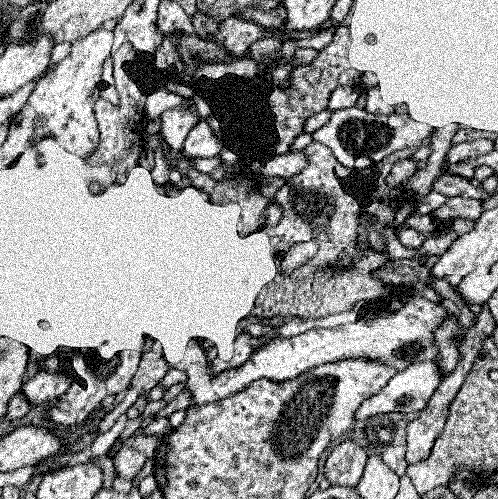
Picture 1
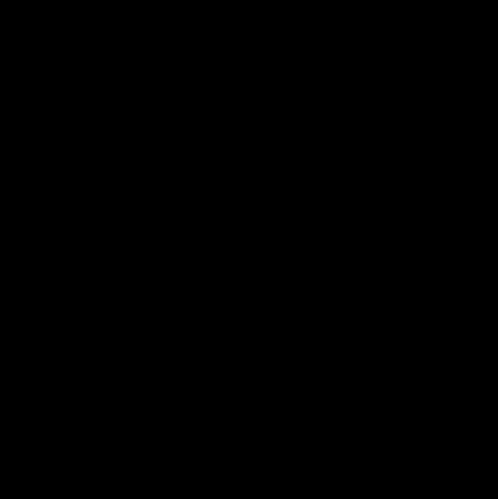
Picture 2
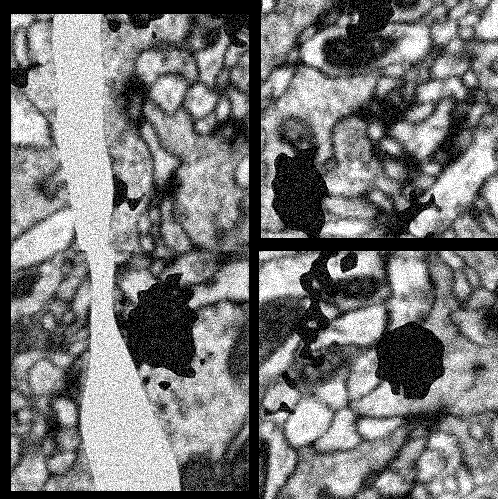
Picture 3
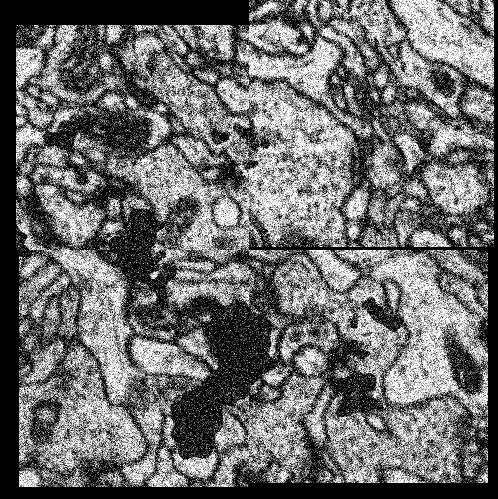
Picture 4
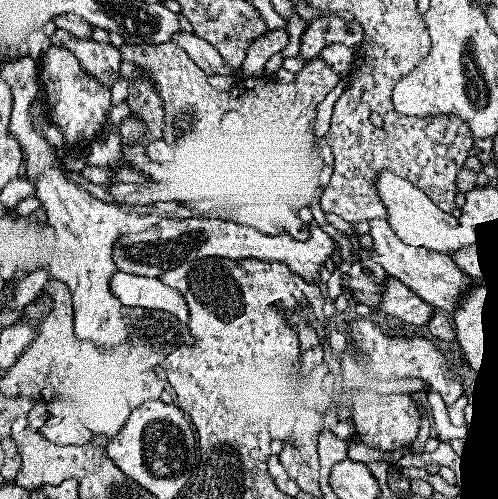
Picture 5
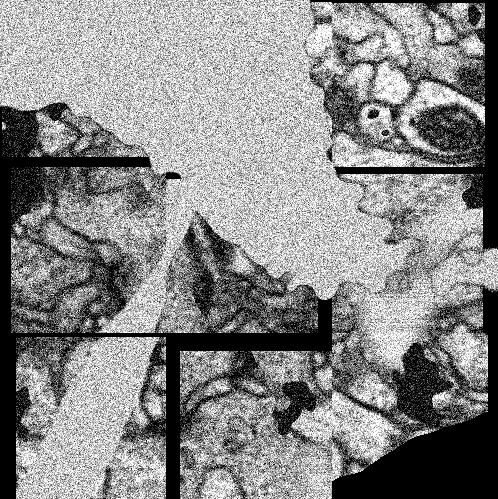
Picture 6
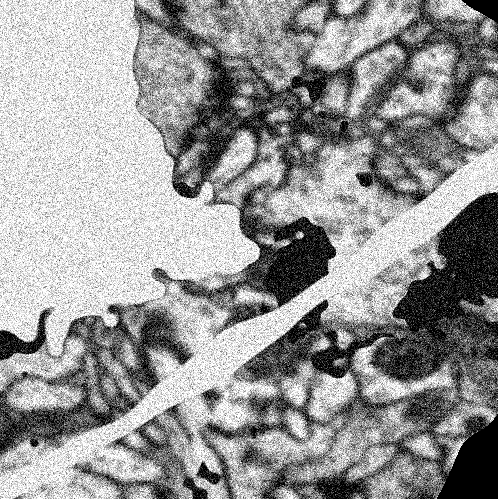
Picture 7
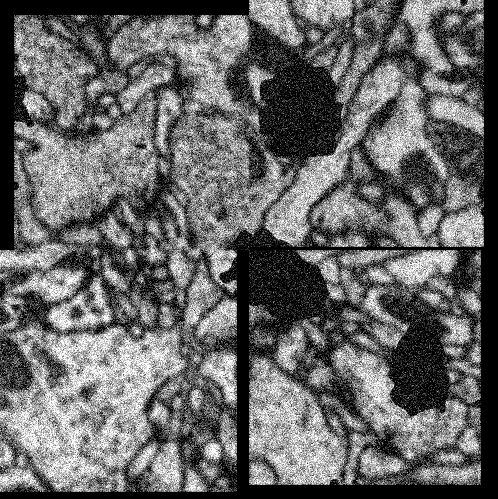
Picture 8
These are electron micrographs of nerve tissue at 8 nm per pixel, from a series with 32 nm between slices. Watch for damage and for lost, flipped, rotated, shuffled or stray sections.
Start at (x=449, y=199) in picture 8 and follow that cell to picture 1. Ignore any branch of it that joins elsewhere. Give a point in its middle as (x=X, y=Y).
(x=395, y=458)

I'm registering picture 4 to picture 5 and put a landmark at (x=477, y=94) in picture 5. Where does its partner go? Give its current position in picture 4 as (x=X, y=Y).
(x=467, y=374)

